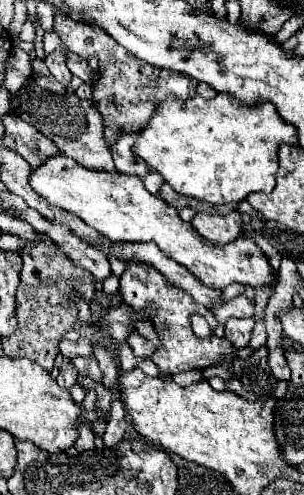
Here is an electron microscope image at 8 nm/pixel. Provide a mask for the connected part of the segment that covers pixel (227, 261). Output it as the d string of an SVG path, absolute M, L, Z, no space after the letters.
M57 155L47 159L39 169L31 173L31 187L51 205L81 217L89 227L111 241L153 241L167 257L179 265L185 265L201 283L211 289L223 291L231 283L249 285L253 289L277 285L277 273L271 269L269 259L253 239L241 235L227 245L211 245L211 241L203 241L203 237L195 233L193 225L183 221L177 209L165 199L159 195L153 197L139 177L123 175L119 171L93 171L79 165L71 157Z

